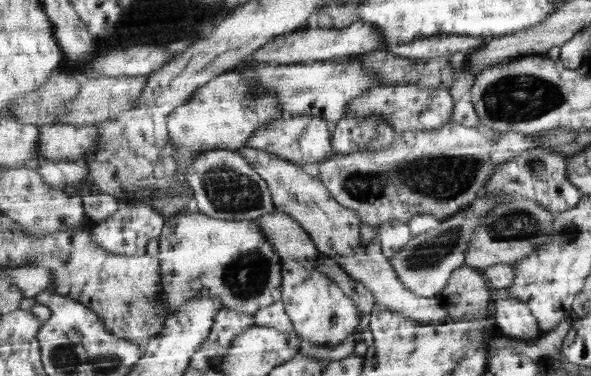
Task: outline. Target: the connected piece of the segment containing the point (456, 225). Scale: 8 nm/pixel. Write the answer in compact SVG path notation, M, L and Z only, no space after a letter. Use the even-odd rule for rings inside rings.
M478 196L473 200L473 204L468 205L462 212L442 220L428 233L414 237L390 260L406 288L420 297L439 298L449 283L452 273L457 268L467 265L466 253L469 252L470 241L474 239L482 219L500 203L501 200L498 197Z

